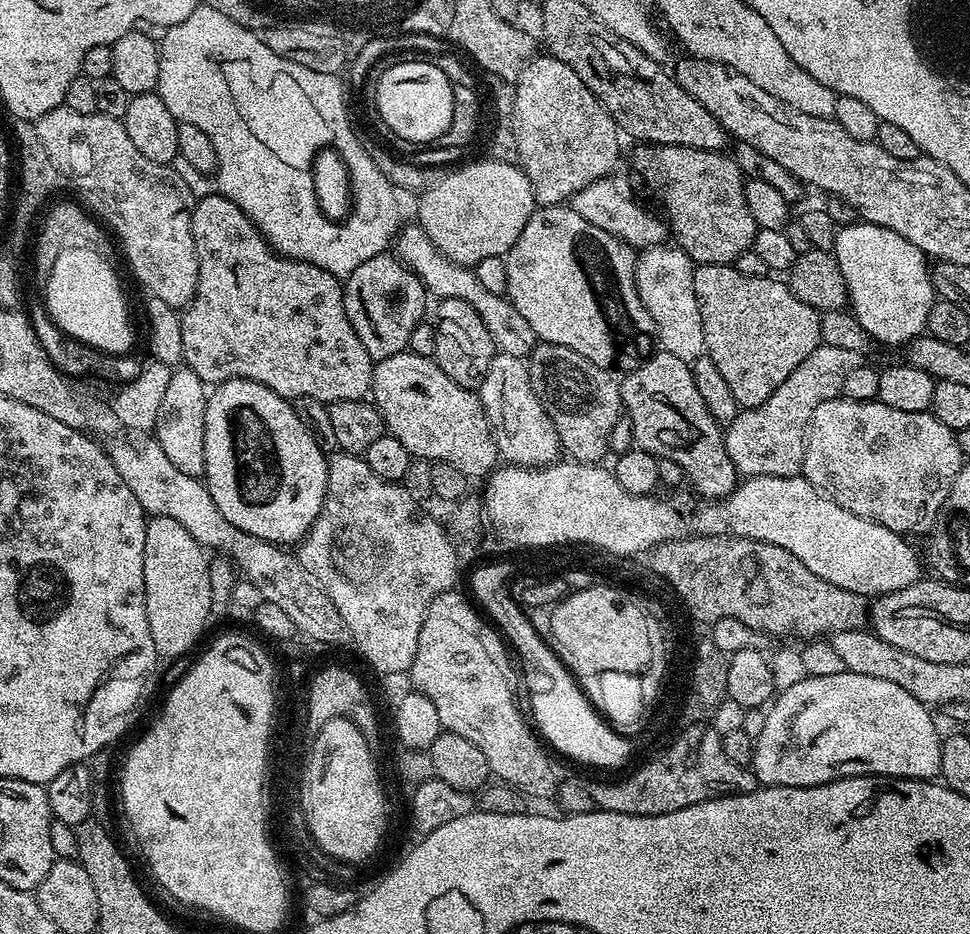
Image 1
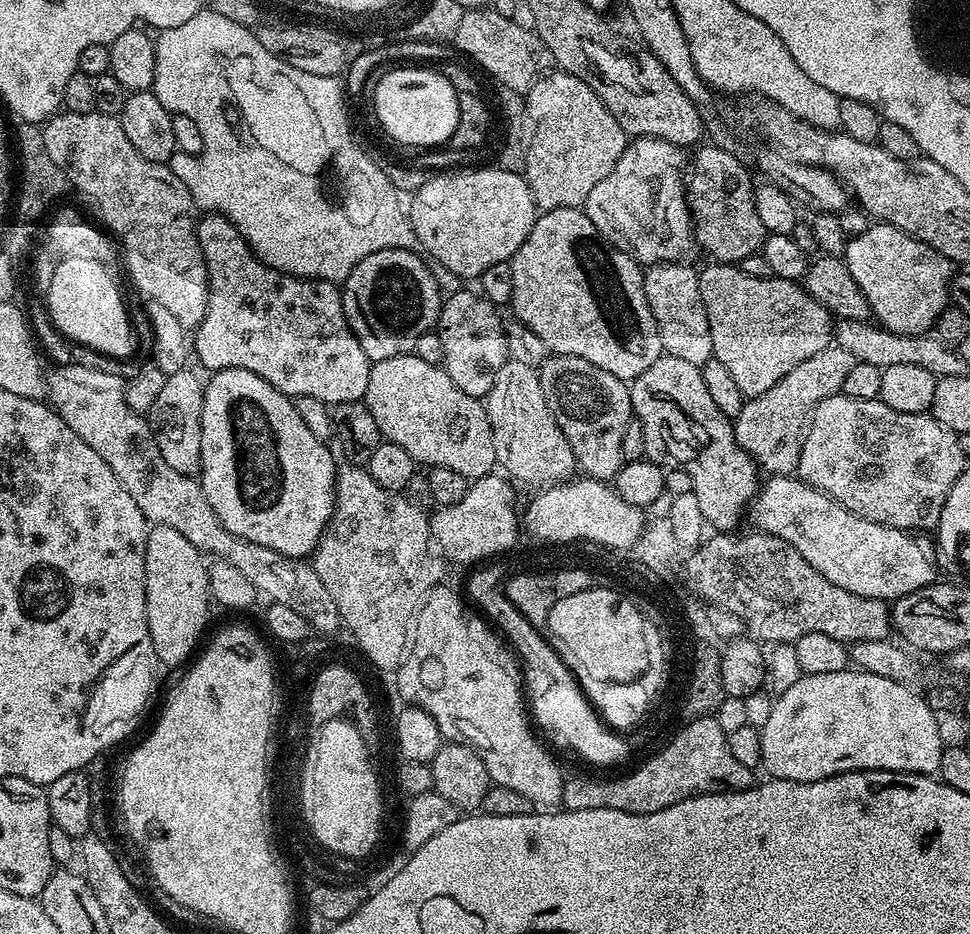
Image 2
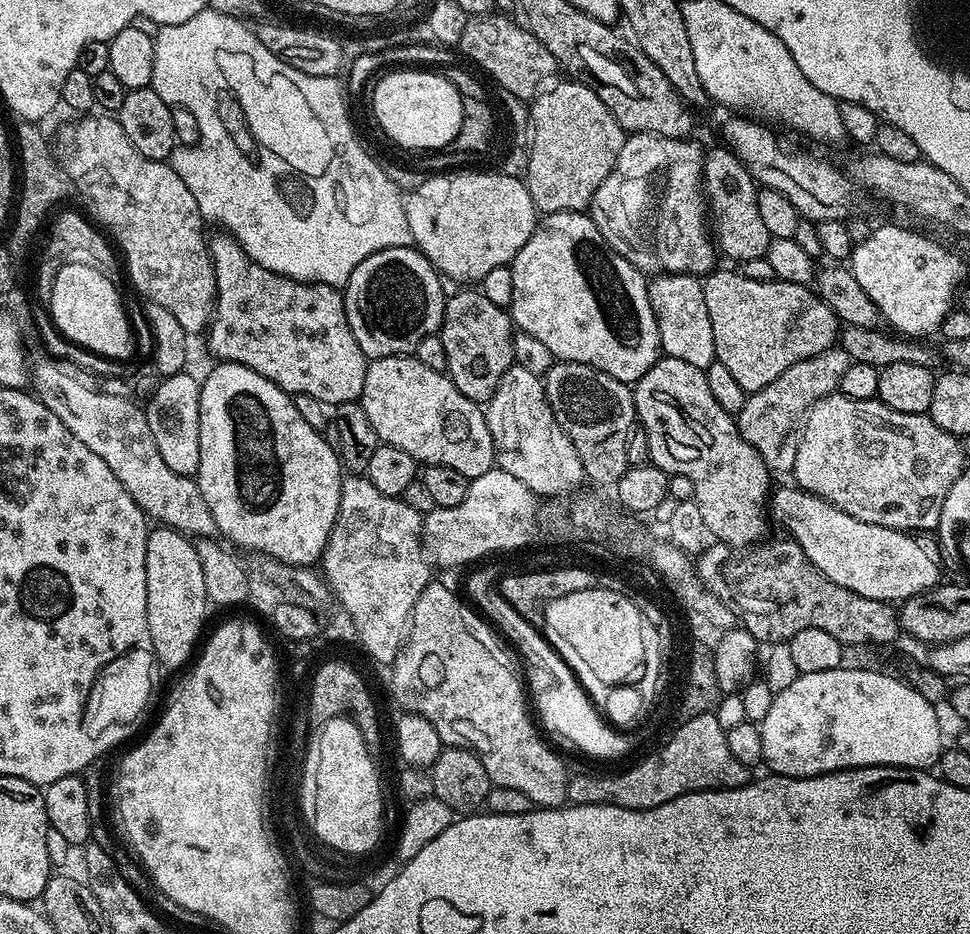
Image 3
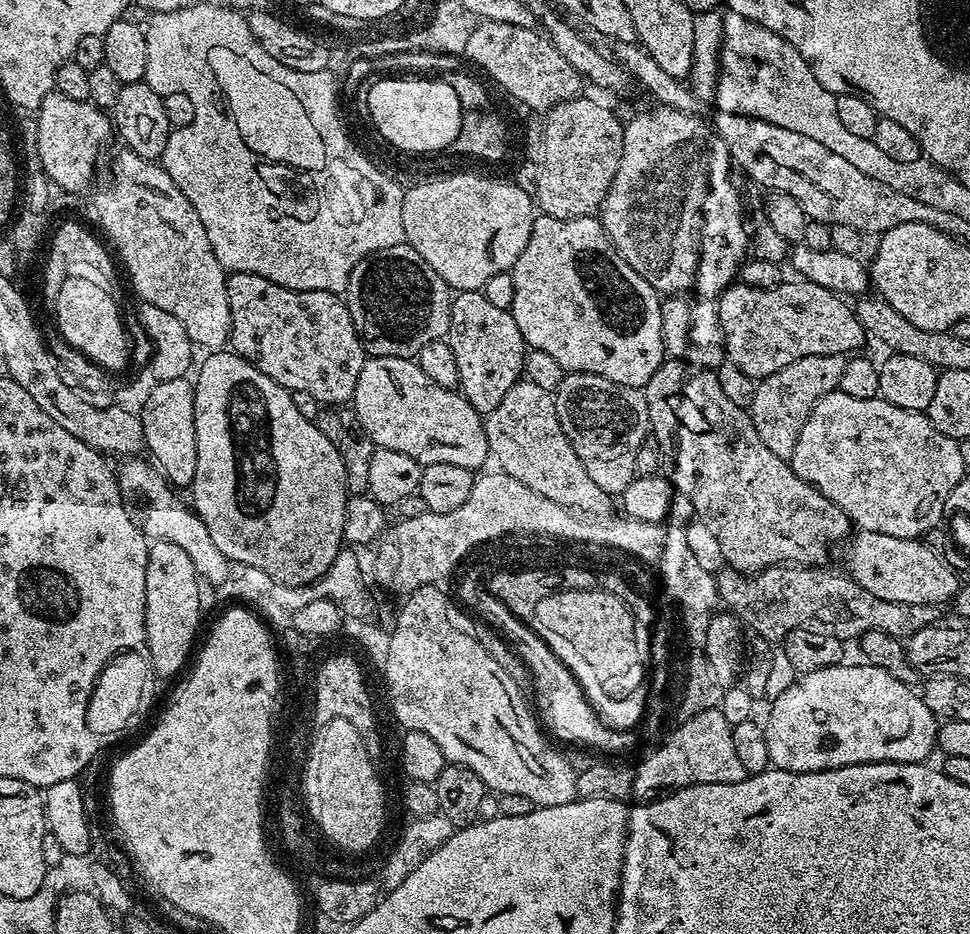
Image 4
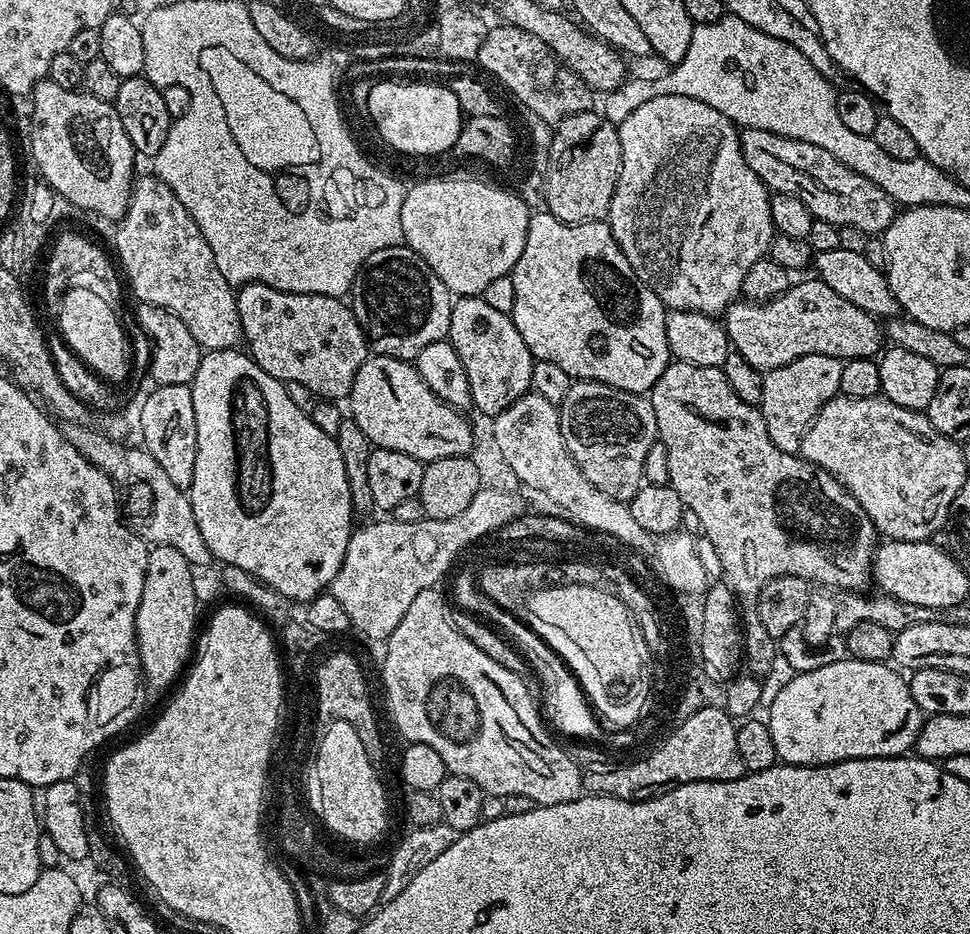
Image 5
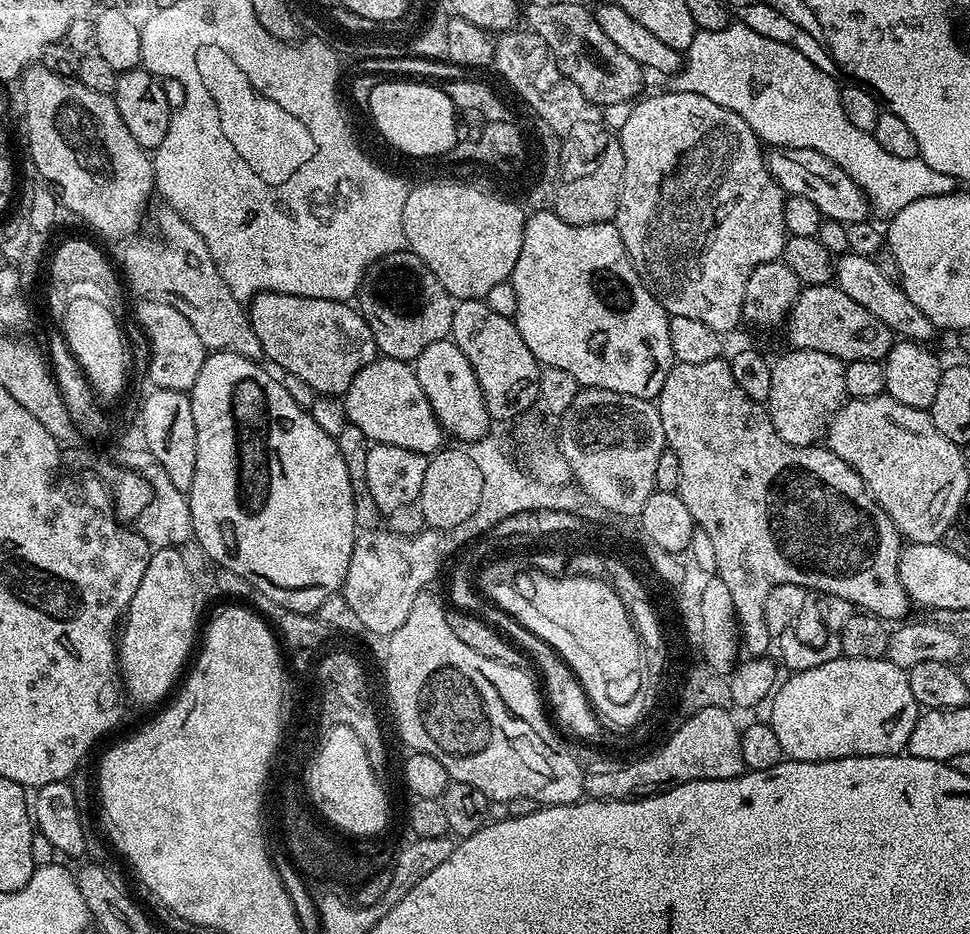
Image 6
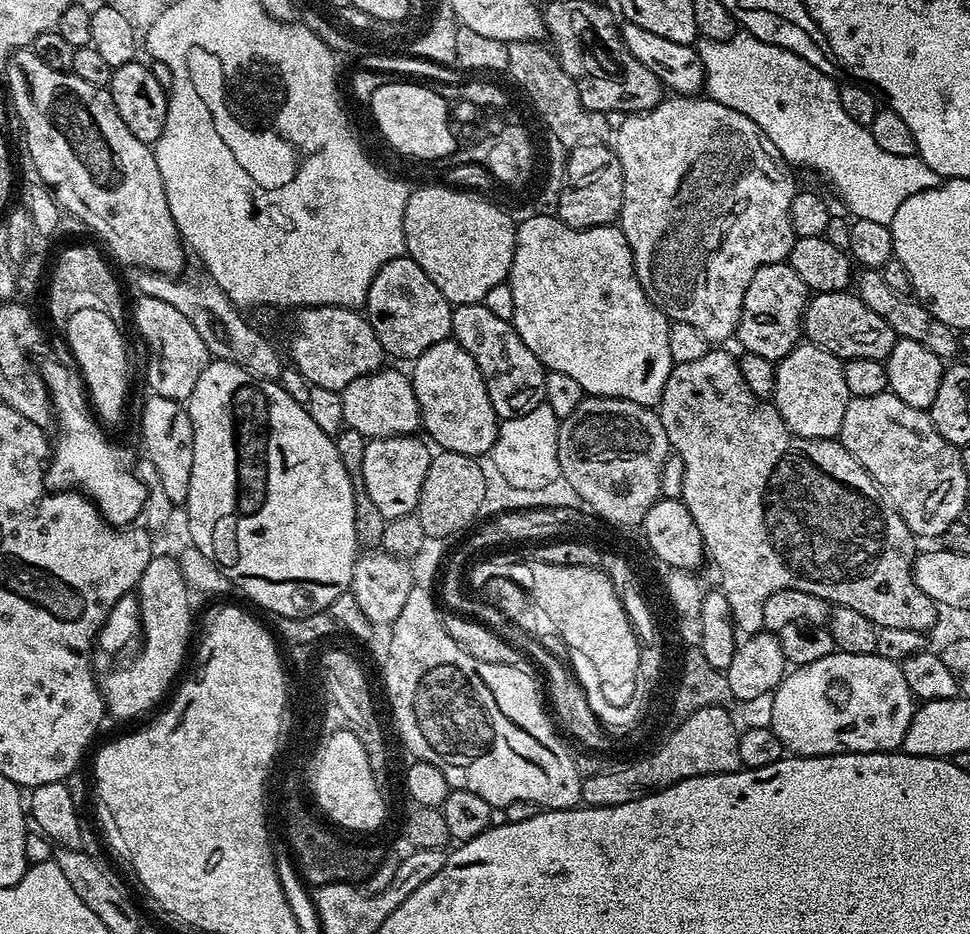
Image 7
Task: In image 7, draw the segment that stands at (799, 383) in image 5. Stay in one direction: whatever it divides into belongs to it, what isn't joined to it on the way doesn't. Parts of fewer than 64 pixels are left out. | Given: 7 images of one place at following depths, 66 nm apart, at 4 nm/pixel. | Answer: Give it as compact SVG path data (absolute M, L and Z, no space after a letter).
M801 342L776 364L774 394L771 403L775 404L782 422L786 422L786 426L790 426L790 430L802 438L831 440L839 437L842 418L846 418L846 406L851 399L850 390L846 390L844 361L838 359L834 354L822 350L817 344Z

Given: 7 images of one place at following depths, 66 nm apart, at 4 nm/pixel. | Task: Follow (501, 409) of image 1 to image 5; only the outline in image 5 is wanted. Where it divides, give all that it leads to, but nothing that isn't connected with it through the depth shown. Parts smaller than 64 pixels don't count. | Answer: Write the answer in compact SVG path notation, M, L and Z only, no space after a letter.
M529 391L493 419L493 432L501 449L504 466L523 483L521 485L525 489L551 495L553 499L562 502L563 506L576 510L576 518L581 522L620 534L626 548L649 558L655 557L656 538L635 521L627 503L598 490L574 462L573 456L566 449L565 439L562 438L557 405L546 401L546 398L536 392Z

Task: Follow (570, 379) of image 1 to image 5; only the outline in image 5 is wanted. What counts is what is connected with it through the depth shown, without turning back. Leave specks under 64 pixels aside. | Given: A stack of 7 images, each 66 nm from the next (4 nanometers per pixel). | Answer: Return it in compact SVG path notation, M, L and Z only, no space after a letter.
M578 380L570 386L570 394L558 405L562 438L566 449L573 456L574 462L582 470L582 474L600 491L604 491L614 499L625 502L638 494L640 485L645 483L644 467L648 464L648 455L652 447L657 447L656 419L654 406L647 395L638 392L618 390L614 386L606 386L593 380Z

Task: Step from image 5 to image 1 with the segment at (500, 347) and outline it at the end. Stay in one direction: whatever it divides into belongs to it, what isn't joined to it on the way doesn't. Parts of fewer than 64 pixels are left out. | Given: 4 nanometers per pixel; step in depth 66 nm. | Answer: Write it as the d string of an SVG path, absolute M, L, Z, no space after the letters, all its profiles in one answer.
M458 298L440 300L437 303L436 316L440 321L435 321L436 329L436 354L435 362L447 376L458 386L479 389L480 384L486 378L490 370L490 362L498 353L496 343L490 338L490 330L486 328L486 322L474 310L470 302L462 302Z

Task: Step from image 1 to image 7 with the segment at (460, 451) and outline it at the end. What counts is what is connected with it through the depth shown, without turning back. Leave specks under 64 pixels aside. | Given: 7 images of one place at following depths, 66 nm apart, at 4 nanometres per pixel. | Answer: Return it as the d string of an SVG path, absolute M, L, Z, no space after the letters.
M385 366L369 376L354 378L340 393L344 424L358 430L366 438L377 436L411 436L421 431L420 407L412 389L411 379L391 366Z

